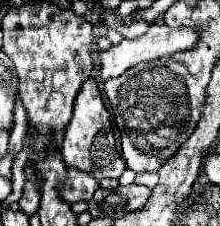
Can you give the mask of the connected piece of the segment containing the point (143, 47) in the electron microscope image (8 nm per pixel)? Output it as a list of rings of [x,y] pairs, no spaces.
[[[153,23],[147,29],[147,35],[141,35],[139,39],[123,39],[119,45],[111,45],[109,51],[103,51],[99,55],[101,79],[119,77],[123,71],[131,69],[133,65],[137,65],[141,61],[153,61],[159,57],[167,57],[171,53],[175,55],[179,51],[187,51],[187,49],[195,47],[195,41],[199,41],[199,27],[169,27],[165,23],[161,23],[161,25]]]

